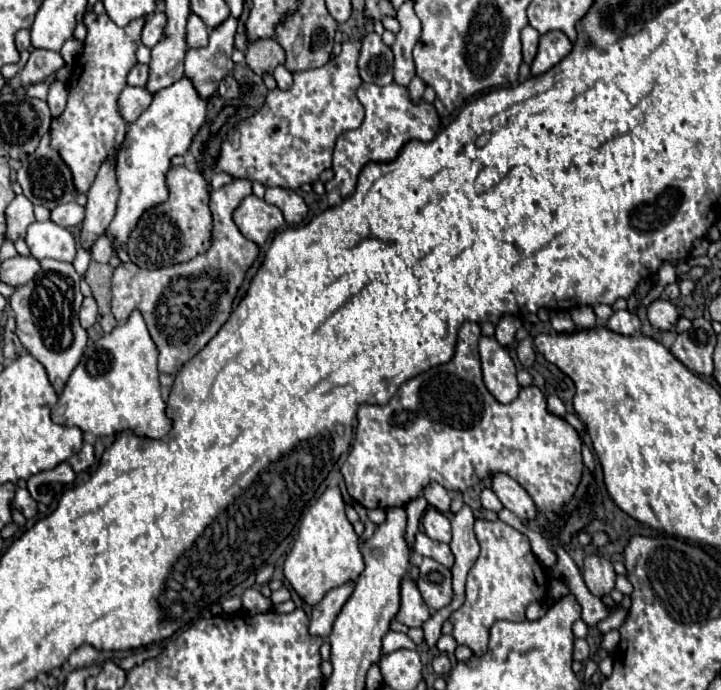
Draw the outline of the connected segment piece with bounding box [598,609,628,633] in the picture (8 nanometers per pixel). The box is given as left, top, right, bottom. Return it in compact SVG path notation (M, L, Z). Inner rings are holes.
M616 609L612 615L608 615L604 621L598 623L598 631L600 633L608 633L612 629L618 629L622 625L622 621L626 619L626 615L628 615L626 609Z

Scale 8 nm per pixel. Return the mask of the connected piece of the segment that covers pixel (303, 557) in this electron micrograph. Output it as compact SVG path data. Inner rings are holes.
M326 489L300 521L296 543L284 561L284 577L306 605L316 605L330 589L354 583L362 571L358 535L346 519L340 489Z

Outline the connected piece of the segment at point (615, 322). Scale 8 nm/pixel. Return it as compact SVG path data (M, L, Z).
M616 311L608 323L606 323L608 329L612 329L614 333L620 333L620 335L632 335L636 331L640 331L642 323L638 319L636 313L630 313L630 311Z

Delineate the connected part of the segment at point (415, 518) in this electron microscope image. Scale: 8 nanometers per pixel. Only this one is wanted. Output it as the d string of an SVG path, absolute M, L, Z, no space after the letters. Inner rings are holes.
M420 495L420 497L416 497L416 499L412 499L412 501L406 505L406 511L408 511L406 541L408 541L408 545L412 545L412 543L414 543L414 535L416 535L416 531L418 531L420 517L422 517L422 513L426 511L426 507L428 507L428 503L426 503L426 499L424 499L422 495Z

